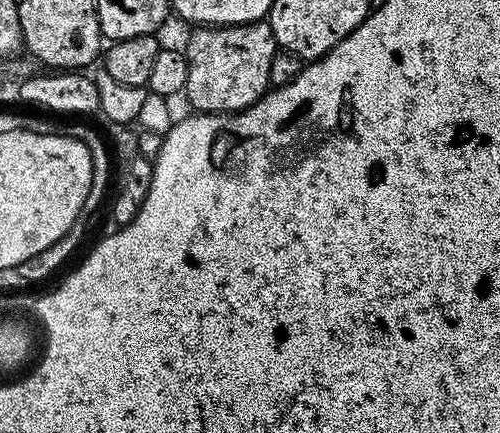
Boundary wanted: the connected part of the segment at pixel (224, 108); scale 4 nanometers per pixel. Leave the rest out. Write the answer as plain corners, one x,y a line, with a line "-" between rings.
269,22
245,23
235,27
199,26
184,46
188,81
184,99
198,113
224,115
248,109
271,90
272,57
280,49

